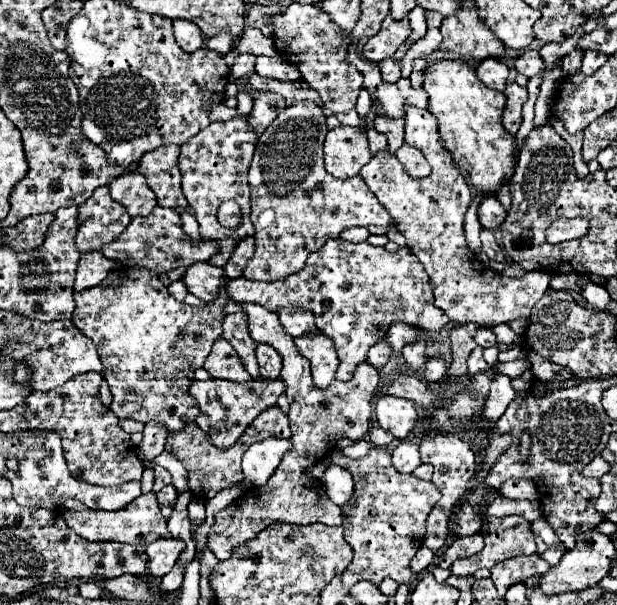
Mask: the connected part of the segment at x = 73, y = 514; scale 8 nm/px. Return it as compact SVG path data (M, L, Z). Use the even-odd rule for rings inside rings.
M155 493L139 495L135 501L131 501L131 505L117 511L87 509L87 505L75 499L67 499L59 511L65 517L65 523L87 541L119 541L131 545L147 545L151 541L157 541L159 537L171 537L171 533L167 531L167 521L159 511Z

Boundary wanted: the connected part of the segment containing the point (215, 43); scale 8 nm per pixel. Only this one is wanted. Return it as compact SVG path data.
M223 31L223 33L215 35L215 37L211 37L207 41L207 47L213 49L213 51L217 51L219 55L225 55L225 53L231 51L231 41L233 41L233 37L227 31Z

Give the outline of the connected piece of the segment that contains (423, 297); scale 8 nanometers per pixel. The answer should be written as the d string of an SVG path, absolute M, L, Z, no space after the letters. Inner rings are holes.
M331 239L323 249L309 255L307 265L299 273L273 283L255 283L243 277L231 279L227 293L233 301L257 303L275 313L289 307L309 309L315 315L317 329L335 341L341 361L335 377L341 381L347 381L355 365L365 361L369 347L387 335L391 323L403 321L427 331L441 331L449 323L447 315L433 305L429 277L407 247L391 253L369 243L355 245L345 239Z

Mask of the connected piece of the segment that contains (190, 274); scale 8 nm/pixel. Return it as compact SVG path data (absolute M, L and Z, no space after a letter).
M199 261L195 265L189 265L183 275L183 283L187 285L189 293L197 295L203 301L215 301L219 295L219 285L221 277L225 271L221 267L213 267L211 263Z

